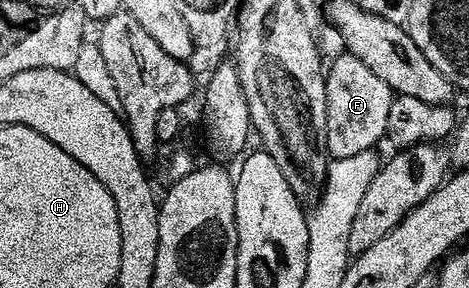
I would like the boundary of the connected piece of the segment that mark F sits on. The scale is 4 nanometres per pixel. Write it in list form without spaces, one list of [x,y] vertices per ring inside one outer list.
[[[342,54],[342,57],[335,62],[334,65],[329,65],[328,75],[326,76],[326,130],[324,133],[324,148],[327,153],[335,160],[343,160],[344,158],[356,158],[356,154],[364,154],[365,152],[373,152],[379,146],[378,143],[386,140],[386,131],[388,130],[389,115],[392,114],[393,104],[396,101],[396,93],[393,88],[389,88],[387,84],[380,78],[376,78],[376,74],[372,74],[370,70],[362,62],[357,60],[355,56]]]

